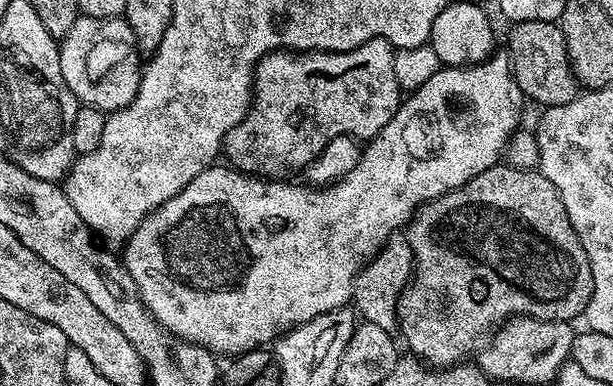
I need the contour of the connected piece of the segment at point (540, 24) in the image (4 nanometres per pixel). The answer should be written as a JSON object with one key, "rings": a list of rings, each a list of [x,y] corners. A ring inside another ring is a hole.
{"rings":[[[520,21],[512,24],[511,38],[506,52],[511,62],[511,74],[517,87],[528,102],[536,101],[539,107],[564,105],[577,95],[577,82],[565,47],[565,35],[554,21]]]}

